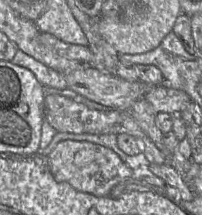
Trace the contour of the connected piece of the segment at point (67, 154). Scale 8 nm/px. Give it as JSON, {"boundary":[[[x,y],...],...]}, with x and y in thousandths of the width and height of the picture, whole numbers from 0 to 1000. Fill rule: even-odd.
{"boundary":[[[297,656],[238,726],[248,795],[282,847],[327,847],[366,879],[480,916],[530,912],[594,847],[663,819],[663,795],[545,688],[436,656]]]}

